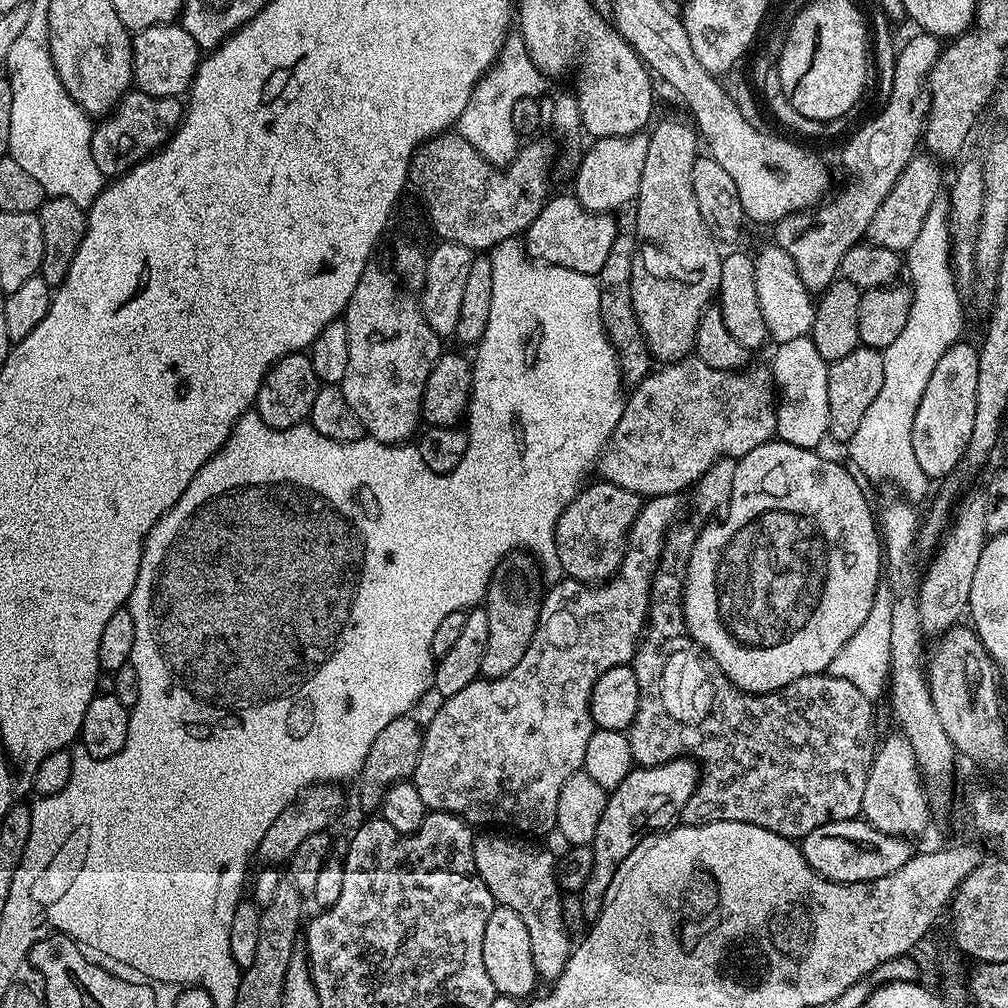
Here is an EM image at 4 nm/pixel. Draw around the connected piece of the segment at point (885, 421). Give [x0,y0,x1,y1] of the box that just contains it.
[846,234,964,502]

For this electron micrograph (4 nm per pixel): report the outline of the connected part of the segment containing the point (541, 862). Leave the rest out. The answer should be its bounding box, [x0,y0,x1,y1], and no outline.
[472,835,574,982]

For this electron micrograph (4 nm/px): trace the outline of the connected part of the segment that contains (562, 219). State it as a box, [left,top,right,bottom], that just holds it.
[522,195,618,276]

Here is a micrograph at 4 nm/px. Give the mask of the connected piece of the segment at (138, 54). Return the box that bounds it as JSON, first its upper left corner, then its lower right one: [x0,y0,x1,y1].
[132,22,202,97]

